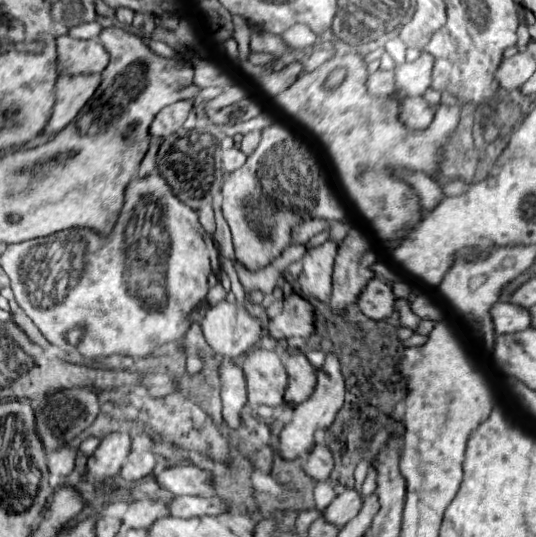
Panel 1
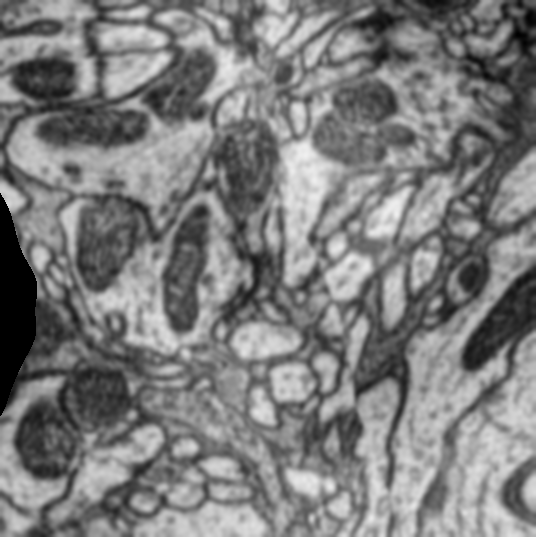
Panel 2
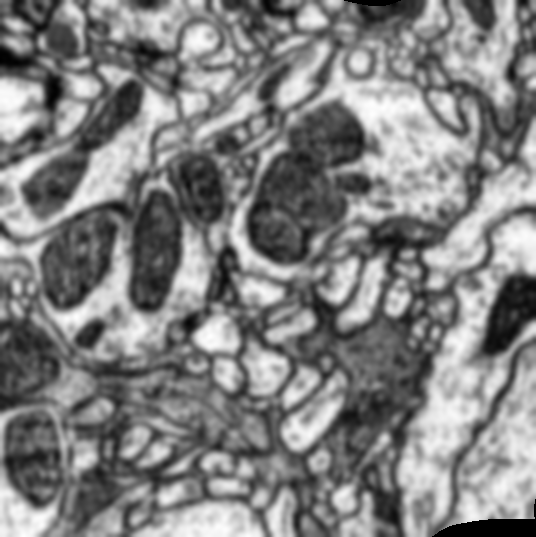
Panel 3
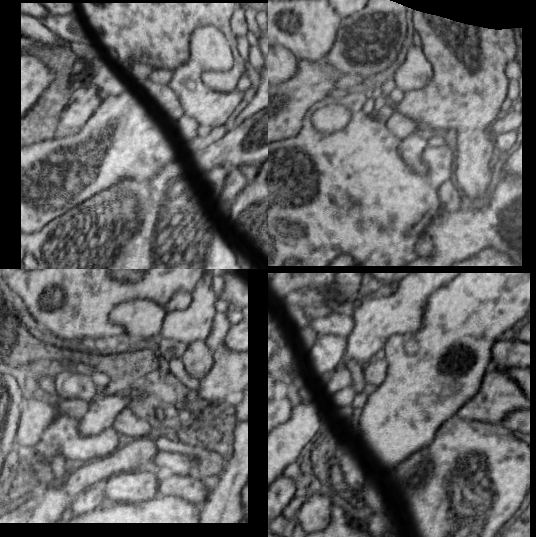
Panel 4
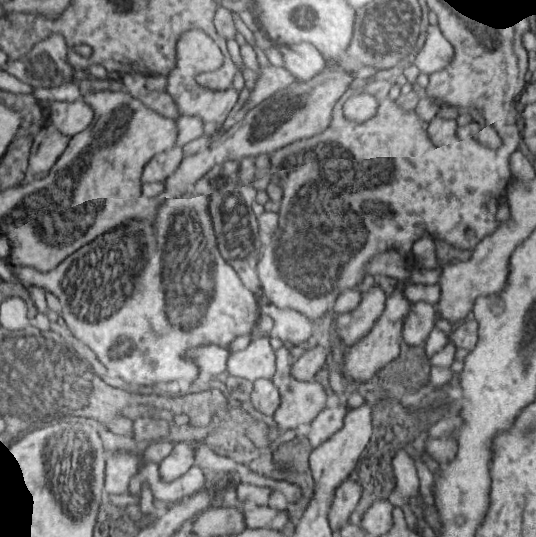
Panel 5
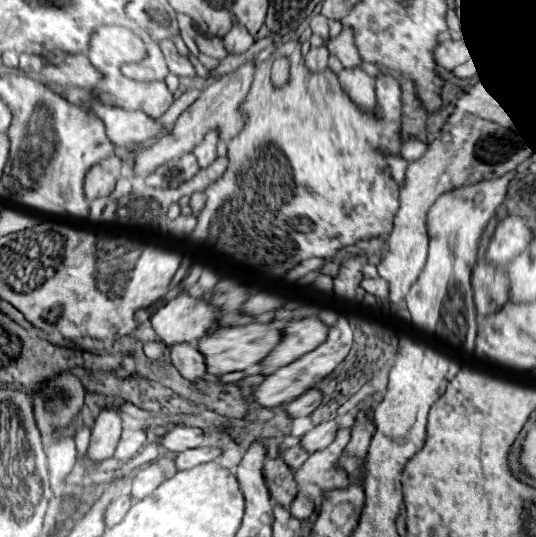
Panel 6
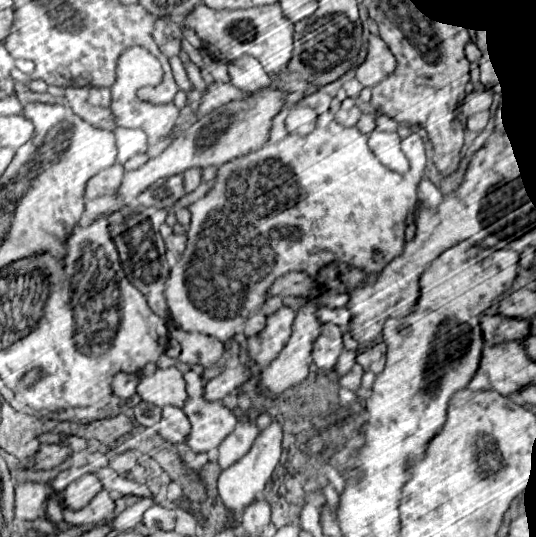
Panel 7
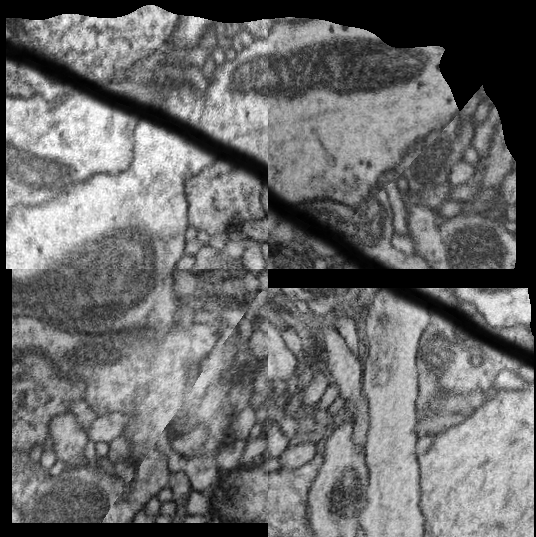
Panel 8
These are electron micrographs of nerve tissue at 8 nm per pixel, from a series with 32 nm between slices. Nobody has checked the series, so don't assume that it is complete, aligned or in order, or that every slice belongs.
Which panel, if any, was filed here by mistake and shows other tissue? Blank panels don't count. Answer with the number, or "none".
8

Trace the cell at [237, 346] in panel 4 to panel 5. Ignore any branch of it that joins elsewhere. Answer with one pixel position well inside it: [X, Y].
[312, 361]

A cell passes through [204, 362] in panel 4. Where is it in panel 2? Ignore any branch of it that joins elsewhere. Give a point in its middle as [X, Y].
[262, 410]

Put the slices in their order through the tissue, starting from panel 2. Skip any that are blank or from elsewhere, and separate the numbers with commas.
2, 1, 6, 3, 7, 5, 4

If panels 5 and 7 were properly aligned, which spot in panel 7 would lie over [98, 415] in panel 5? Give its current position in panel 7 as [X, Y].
[7, 441]

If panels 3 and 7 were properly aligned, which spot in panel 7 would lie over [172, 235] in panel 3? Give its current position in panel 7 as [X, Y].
[111, 296]

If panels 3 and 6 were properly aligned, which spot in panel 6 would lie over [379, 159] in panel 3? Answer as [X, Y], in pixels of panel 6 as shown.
[315, 196]

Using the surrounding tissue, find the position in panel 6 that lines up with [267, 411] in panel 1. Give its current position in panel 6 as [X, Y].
[239, 374]

